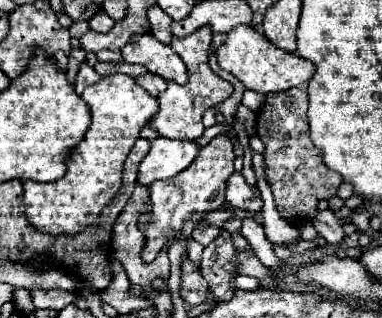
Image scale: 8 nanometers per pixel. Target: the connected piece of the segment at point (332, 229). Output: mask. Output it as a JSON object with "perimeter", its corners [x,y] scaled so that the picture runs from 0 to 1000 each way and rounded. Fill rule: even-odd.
{"perimeter":[[[853,657],[853,664],[838,664],[827,682],[822,682],[822,720],[832,726],[832,739],[843,739],[859,764],[869,764],[869,770],[890,770],[895,758],[901,758],[901,720],[895,720],[895,708],[885,701],[885,689],[880,689],[880,676],[864,664],[864,657]]]}

